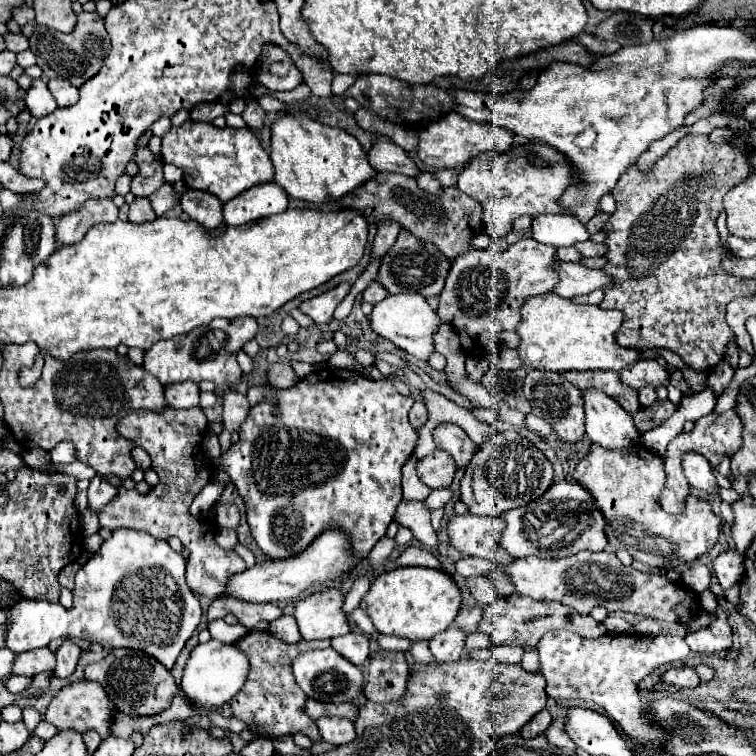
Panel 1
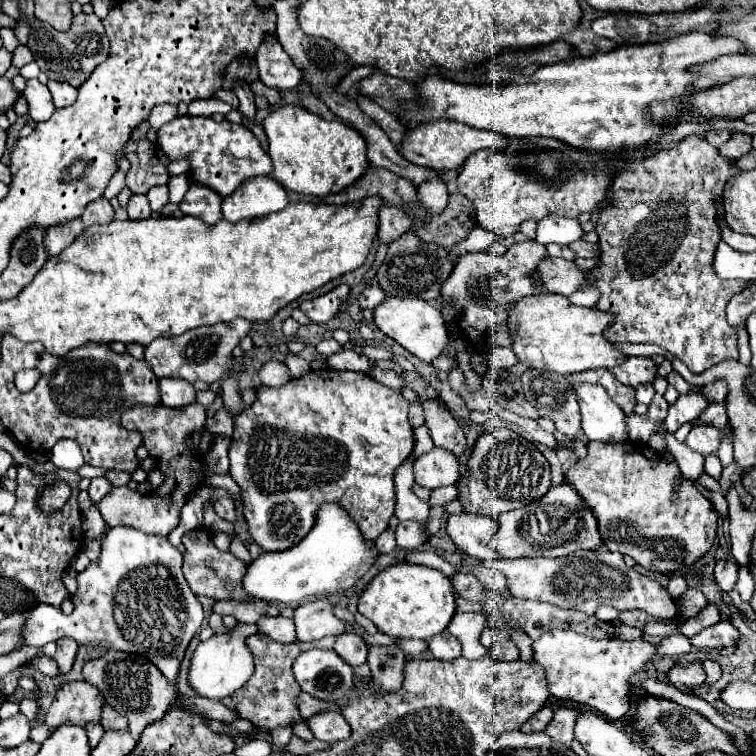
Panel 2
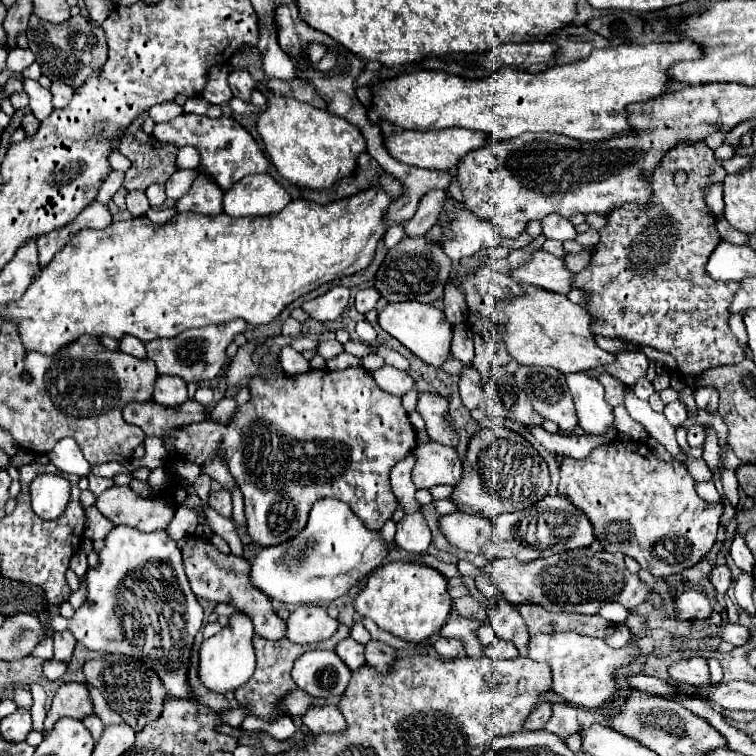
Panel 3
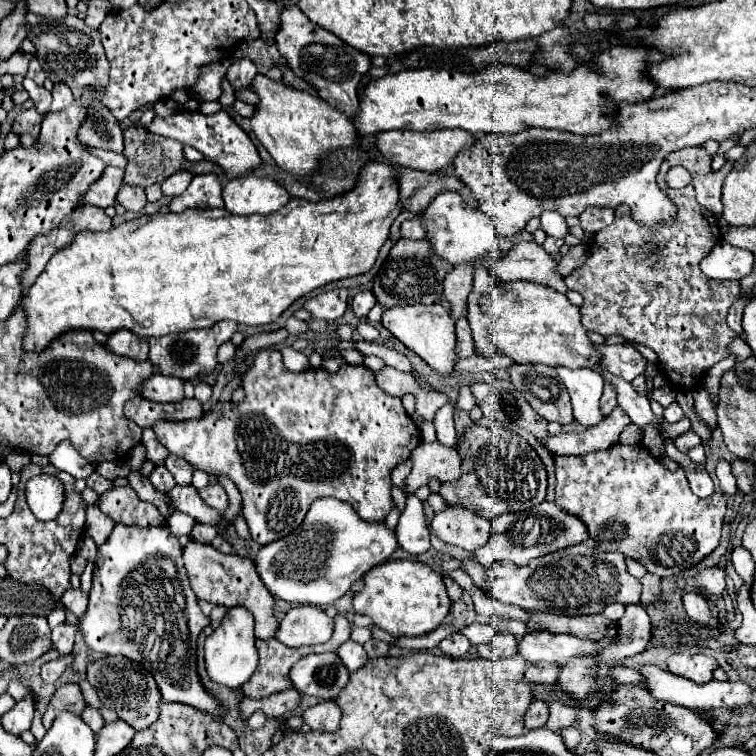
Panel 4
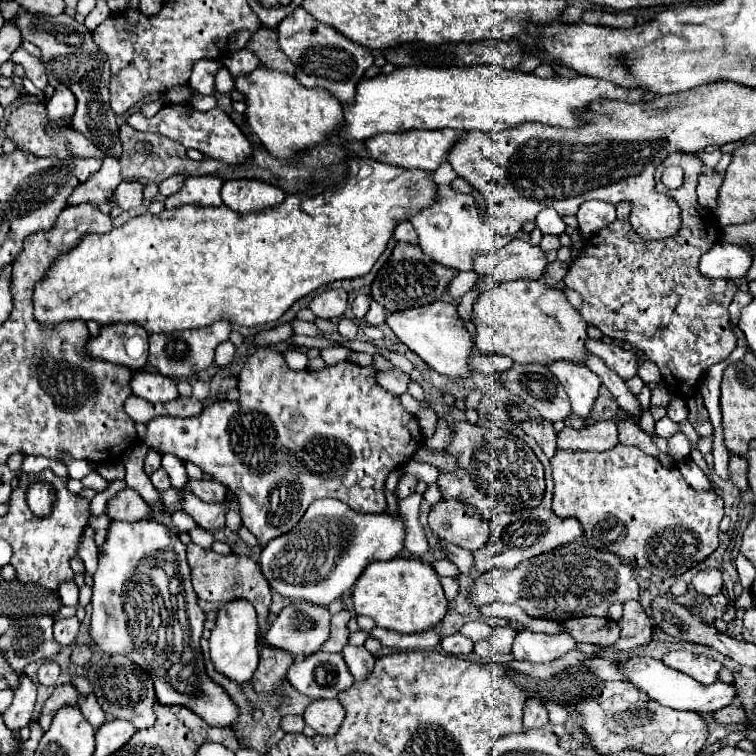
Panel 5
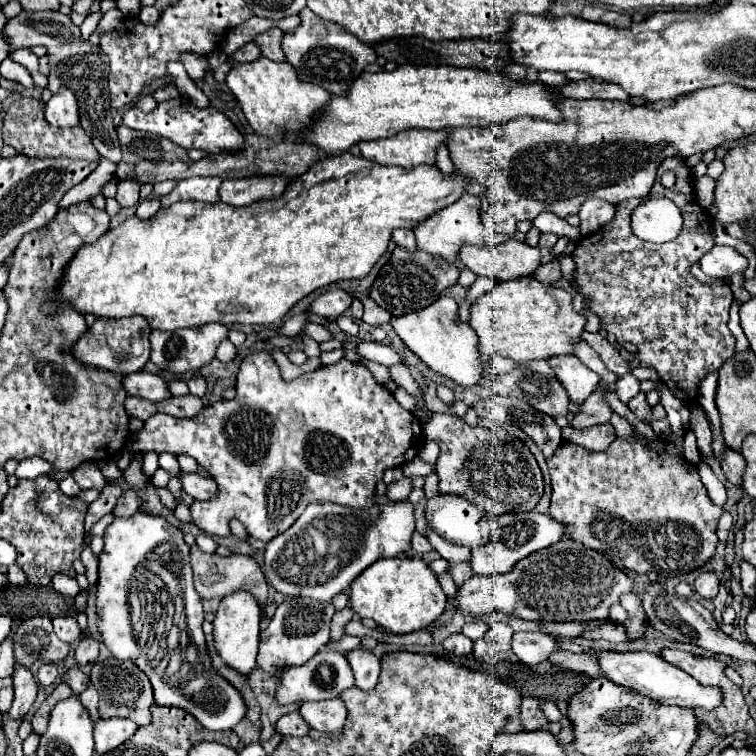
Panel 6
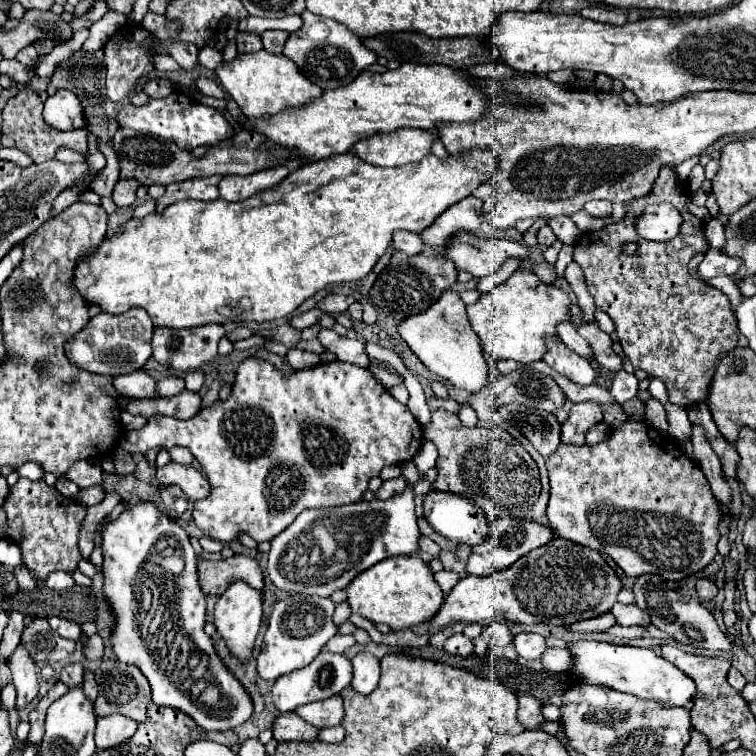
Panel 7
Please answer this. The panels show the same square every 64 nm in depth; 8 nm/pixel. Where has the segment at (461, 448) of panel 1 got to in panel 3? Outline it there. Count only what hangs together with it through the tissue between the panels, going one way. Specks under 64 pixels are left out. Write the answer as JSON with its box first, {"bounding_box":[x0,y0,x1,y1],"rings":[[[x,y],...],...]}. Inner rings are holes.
{"bounding_box":[416,392,458,446],"rings":[[[418,392],[418,394],[420,394],[420,398],[417,401],[416,411],[424,419],[430,438],[440,444],[456,446],[458,436],[456,436],[456,432],[448,430],[448,426],[444,422],[444,414],[448,412],[448,400],[440,394],[428,394],[428,392]]]}

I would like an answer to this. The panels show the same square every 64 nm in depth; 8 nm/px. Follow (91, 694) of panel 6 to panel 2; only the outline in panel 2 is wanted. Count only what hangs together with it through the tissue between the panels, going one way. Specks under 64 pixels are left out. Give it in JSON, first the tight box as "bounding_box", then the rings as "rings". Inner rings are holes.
{"bounding_box":[86,722,104,748],"rings":[[[88,722],[88,724],[86,724],[86,732],[88,732],[88,738],[90,738],[90,746],[94,748],[94,746],[100,742],[100,738],[102,738],[102,734],[104,734],[104,728],[102,728],[100,724]]]}

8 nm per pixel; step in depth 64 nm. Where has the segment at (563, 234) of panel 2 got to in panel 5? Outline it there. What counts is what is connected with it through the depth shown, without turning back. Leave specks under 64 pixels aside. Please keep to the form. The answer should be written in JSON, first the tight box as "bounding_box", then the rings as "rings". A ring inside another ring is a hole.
{"bounding_box":[536,208,566,236],"rings":[[[544,208],[536,216],[536,226],[542,230],[542,234],[556,234],[556,236],[564,234],[564,230],[566,230],[566,224],[558,216],[558,212],[554,212],[552,208]]]}

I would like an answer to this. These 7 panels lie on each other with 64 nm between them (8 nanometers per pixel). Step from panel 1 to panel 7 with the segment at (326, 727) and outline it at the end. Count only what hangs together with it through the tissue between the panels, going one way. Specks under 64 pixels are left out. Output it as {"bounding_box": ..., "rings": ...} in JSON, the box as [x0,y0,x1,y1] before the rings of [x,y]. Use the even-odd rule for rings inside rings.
{"bounding_box":[296,696,344,728],"rings":[[[332,696],[326,700],[302,704],[296,708],[296,714],[302,716],[306,722],[310,722],[316,728],[326,728],[326,726],[336,726],[342,722],[344,708],[342,708],[342,698]]]}

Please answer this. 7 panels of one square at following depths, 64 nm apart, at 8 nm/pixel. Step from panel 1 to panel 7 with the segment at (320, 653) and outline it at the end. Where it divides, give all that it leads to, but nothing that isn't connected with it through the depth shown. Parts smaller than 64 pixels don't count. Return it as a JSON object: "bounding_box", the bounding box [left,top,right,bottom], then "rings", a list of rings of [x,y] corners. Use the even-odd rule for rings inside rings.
{"bounding_box":[272,650,352,712],"rings":[[[322,650],[308,666],[290,672],[288,676],[280,676],[280,680],[272,686],[272,702],[278,712],[292,712],[302,704],[324,700],[330,696],[336,696],[342,692],[342,688],[348,688],[352,680],[352,664],[344,654],[332,654],[328,650]]]}

